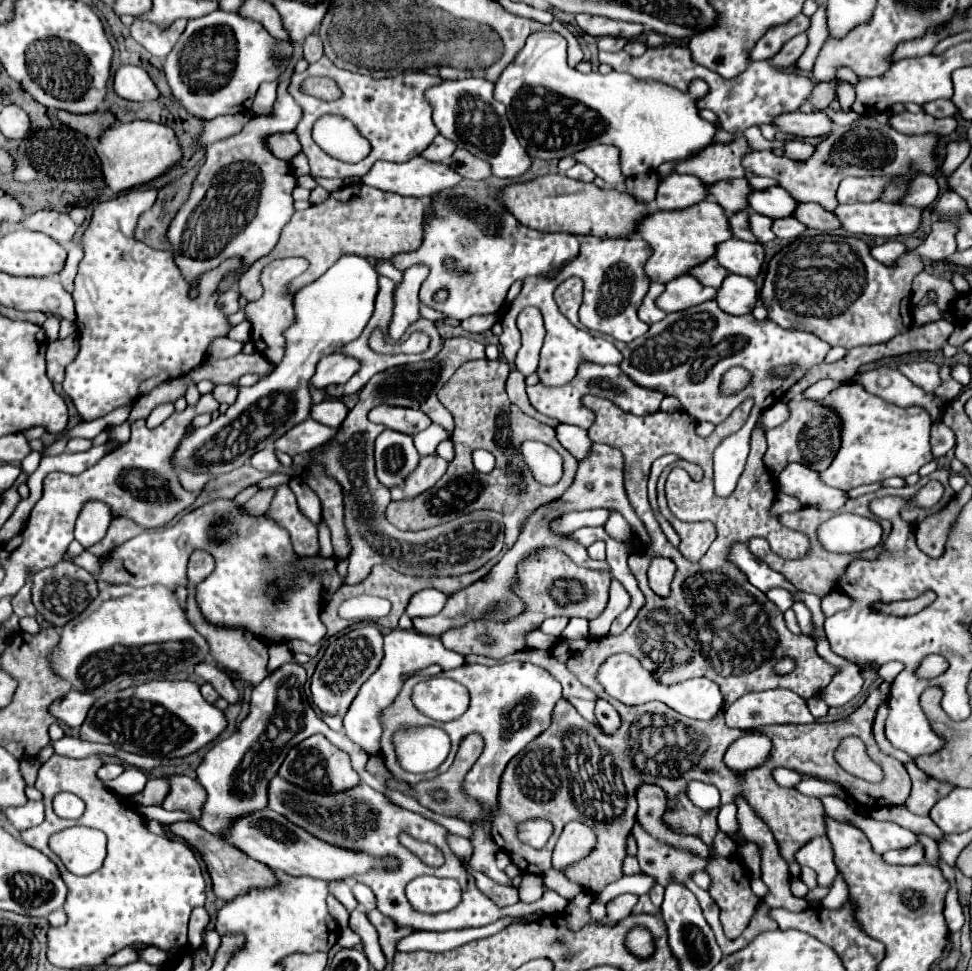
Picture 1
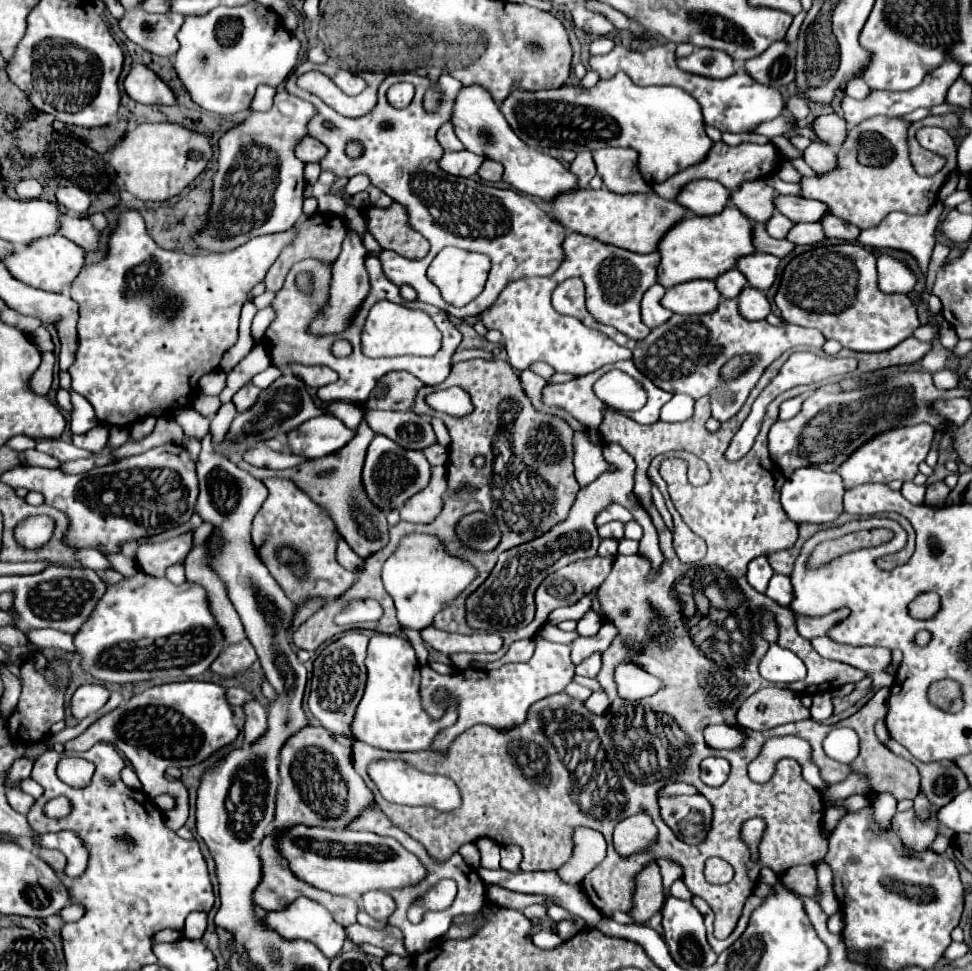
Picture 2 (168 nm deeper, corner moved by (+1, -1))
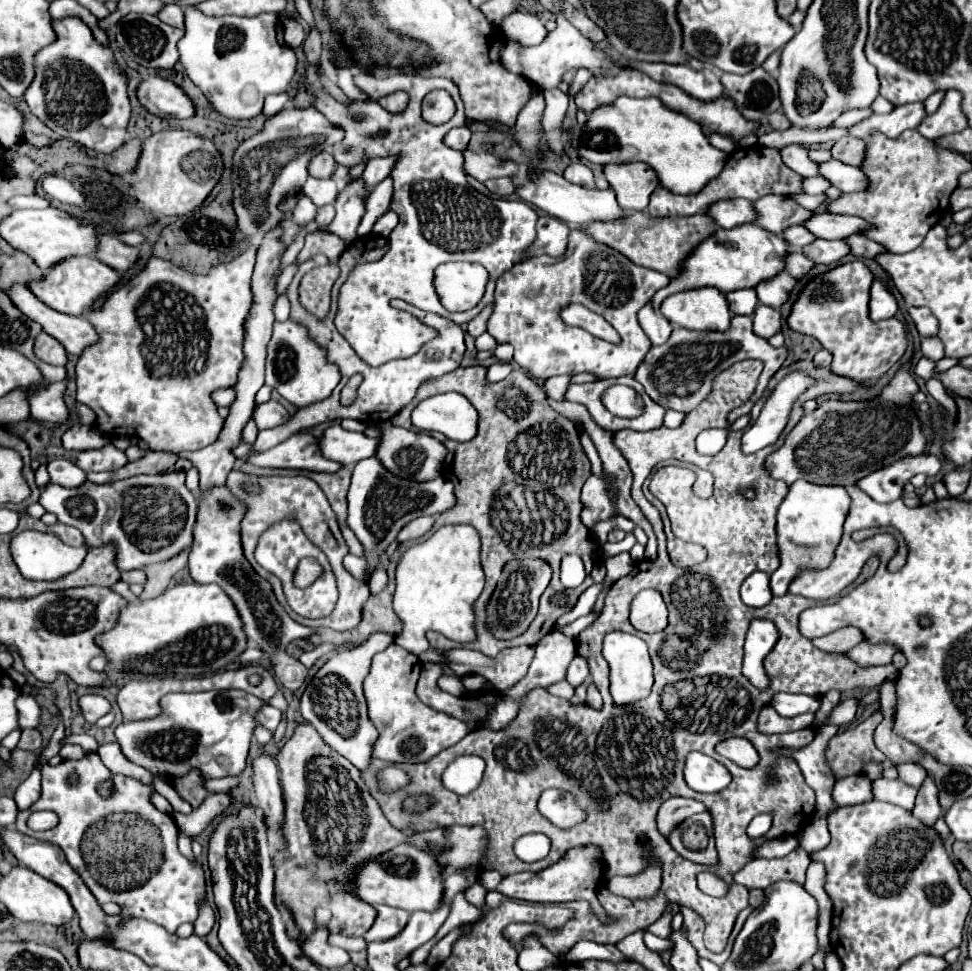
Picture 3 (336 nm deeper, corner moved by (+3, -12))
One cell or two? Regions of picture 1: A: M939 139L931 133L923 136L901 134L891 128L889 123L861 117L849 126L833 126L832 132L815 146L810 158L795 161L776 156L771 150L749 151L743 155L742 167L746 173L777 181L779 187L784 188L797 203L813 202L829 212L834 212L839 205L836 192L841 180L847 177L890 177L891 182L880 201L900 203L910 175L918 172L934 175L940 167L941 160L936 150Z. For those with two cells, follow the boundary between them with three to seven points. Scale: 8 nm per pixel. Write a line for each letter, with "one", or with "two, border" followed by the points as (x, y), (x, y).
A: one

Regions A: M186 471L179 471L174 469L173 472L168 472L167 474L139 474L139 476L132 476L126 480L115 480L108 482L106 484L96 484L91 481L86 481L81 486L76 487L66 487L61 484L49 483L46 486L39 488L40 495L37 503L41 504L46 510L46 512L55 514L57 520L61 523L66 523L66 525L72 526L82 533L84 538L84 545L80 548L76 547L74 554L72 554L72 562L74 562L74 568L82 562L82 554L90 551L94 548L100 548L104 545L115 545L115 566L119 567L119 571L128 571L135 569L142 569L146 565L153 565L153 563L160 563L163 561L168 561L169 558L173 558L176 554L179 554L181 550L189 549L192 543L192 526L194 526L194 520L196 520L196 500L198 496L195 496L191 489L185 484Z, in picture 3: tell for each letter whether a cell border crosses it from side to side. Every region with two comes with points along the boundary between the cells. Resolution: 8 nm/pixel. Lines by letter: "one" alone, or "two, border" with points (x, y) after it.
A: one

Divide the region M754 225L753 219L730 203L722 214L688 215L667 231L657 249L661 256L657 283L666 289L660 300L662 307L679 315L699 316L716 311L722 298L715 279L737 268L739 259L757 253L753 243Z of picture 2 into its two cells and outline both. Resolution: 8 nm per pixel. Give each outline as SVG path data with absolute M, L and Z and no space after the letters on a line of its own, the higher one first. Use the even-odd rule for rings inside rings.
M731 203L719 215L688 215L667 231L658 245L661 261L657 269L657 283L669 289L696 279L715 280L722 273L737 268L739 259L757 253L753 243L754 225L753 219L746 217Z
M696 279L669 287L660 303L672 314L699 316L716 311L721 300L715 280Z

